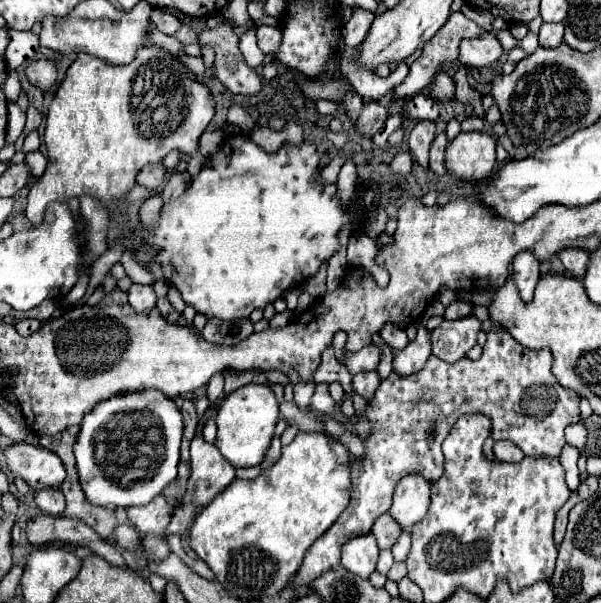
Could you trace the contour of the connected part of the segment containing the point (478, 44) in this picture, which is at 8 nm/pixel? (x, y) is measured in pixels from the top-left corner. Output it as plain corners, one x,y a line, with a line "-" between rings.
481,34
477,38
463,38
459,46
459,62
465,66
491,66
499,60
503,48
493,34

